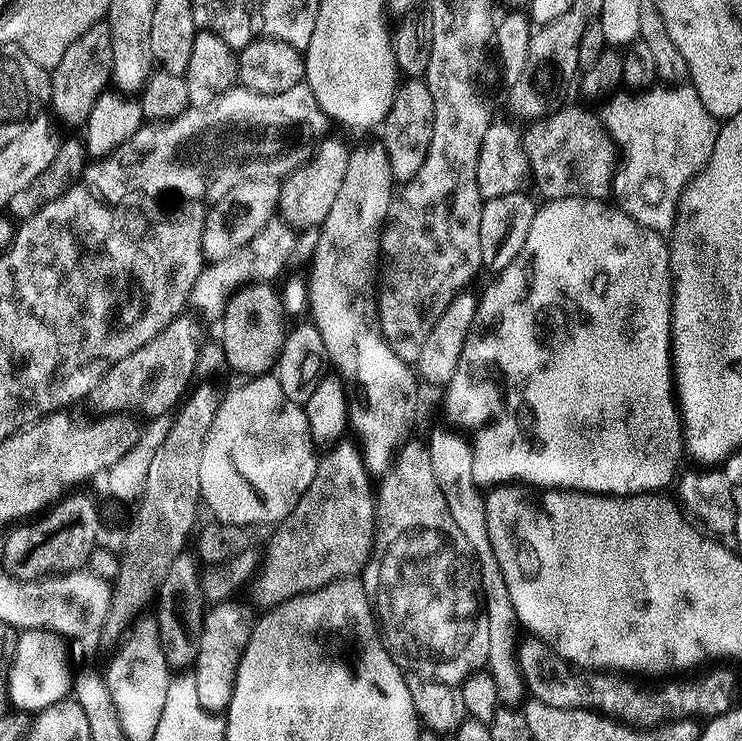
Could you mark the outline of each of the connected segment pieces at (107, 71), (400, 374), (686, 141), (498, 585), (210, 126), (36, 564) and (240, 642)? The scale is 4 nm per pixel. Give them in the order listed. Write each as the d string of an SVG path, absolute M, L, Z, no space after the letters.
M101 22L90 26L90 30L86 30L86 34L78 38L78 42L70 42L66 54L62 54L62 62L58 62L58 66L51 69L51 111L56 111L68 124L83 125L88 119L94 102L109 87L113 62L114 46L110 42L107 23Z
M376 138L369 144L360 144L349 151L346 175L342 187L338 189L338 199L318 229L320 237L317 238L316 249L312 252L312 273L309 274L308 280L306 279L306 301L308 300L308 308L312 311L311 323L316 325L318 334L322 334L331 367L348 389L348 422L351 431L356 431L355 439L364 457L364 464L374 474L383 473L386 466L395 461L401 446L413 435L412 423L415 422L416 411L420 408L420 388L422 389L413 365L407 364L405 360L398 358L398 354L394 354L394 350L390 350L380 329L380 238L388 211L394 202L392 187L394 181L390 170L390 158L384 149L383 139Z
M688 82L679 86L653 86L635 94L620 90L608 102L608 109L602 112L604 126L617 149L622 150L622 163L612 178L611 195L620 196L619 207L642 227L667 233L676 219L680 195L704 169L714 150L717 117L702 106L702 98L698 98Z
M494 546L484 548L484 552L480 552L474 559L480 573L482 603L486 614L486 623L490 629L490 654L486 670L494 678L494 686L498 686L498 698L501 705L520 706L526 700L524 676L520 672L518 659L518 641L522 636L522 625L514 610L514 602L510 602L510 590L506 590L506 578L502 578L498 558L494 558Z
M306 82L282 90L282 94L263 96L243 86L233 86L218 99L201 108L188 107L180 116L164 123L148 122L122 146L108 156L89 163L83 183L106 204L123 205L127 196L141 192L156 196L159 192L177 192L188 200L221 200L234 186L247 180L274 180L288 176L312 157L314 146L329 135L330 121L321 110Z
M76 494L65 495L39 518L11 529L13 532L4 540L3 571L7 575L18 580L38 580L53 574L75 572L87 565L90 554L98 546L96 535L100 532L100 516L90 497L72 495Z
M213 603L205 611L202 642L198 642L198 658L194 665L194 673L196 672L194 686L198 690L198 702L213 714L223 713L227 709L230 698L234 694L240 659L252 633L250 619L248 620L247 614L234 603Z

